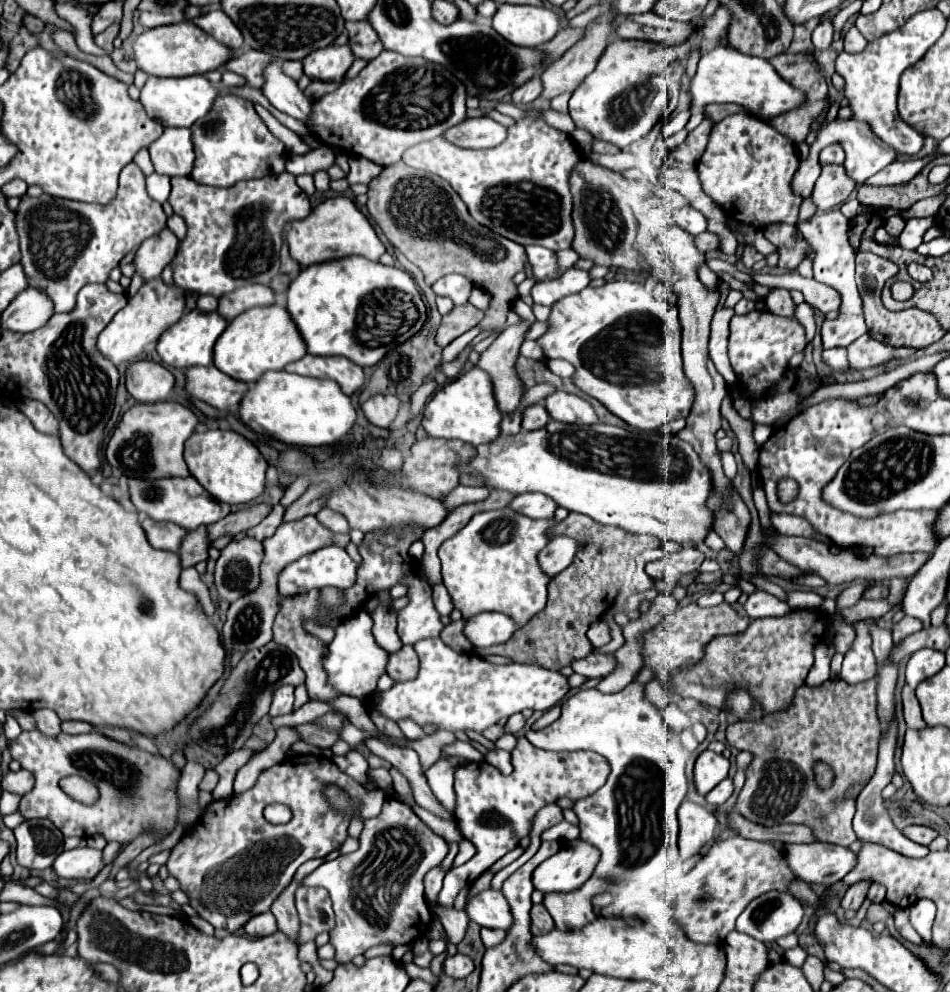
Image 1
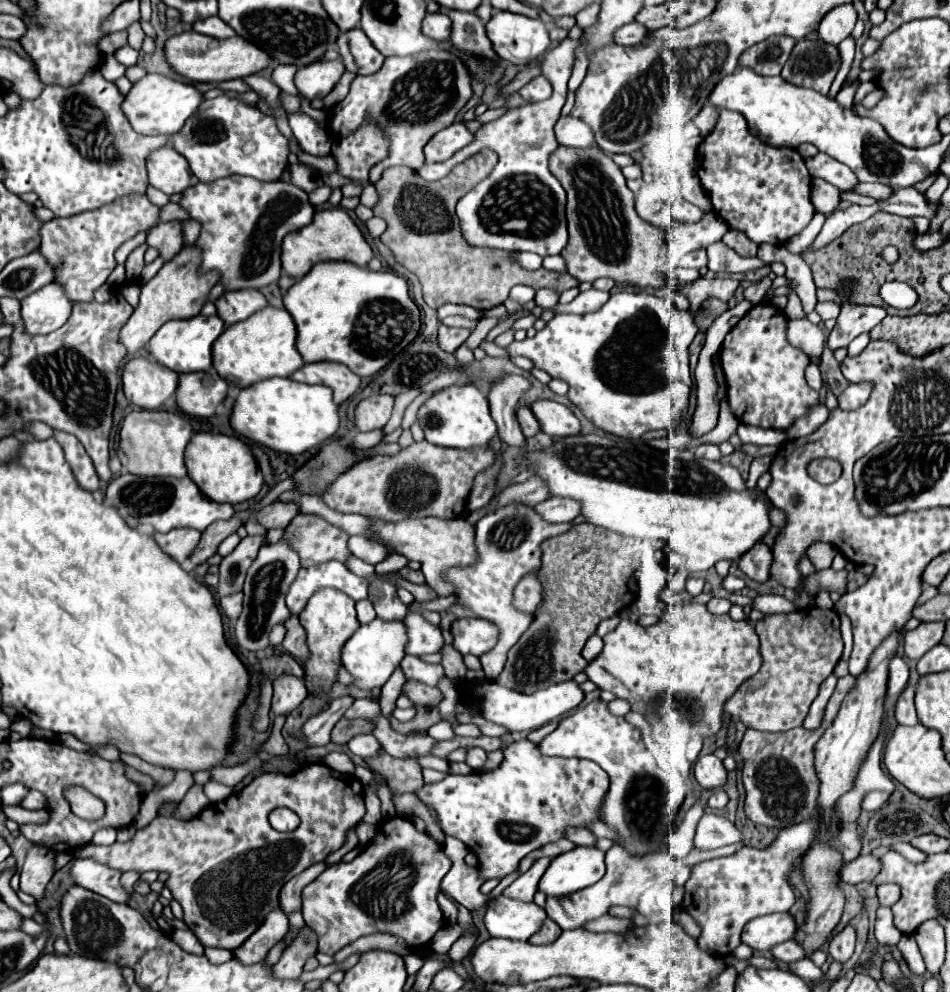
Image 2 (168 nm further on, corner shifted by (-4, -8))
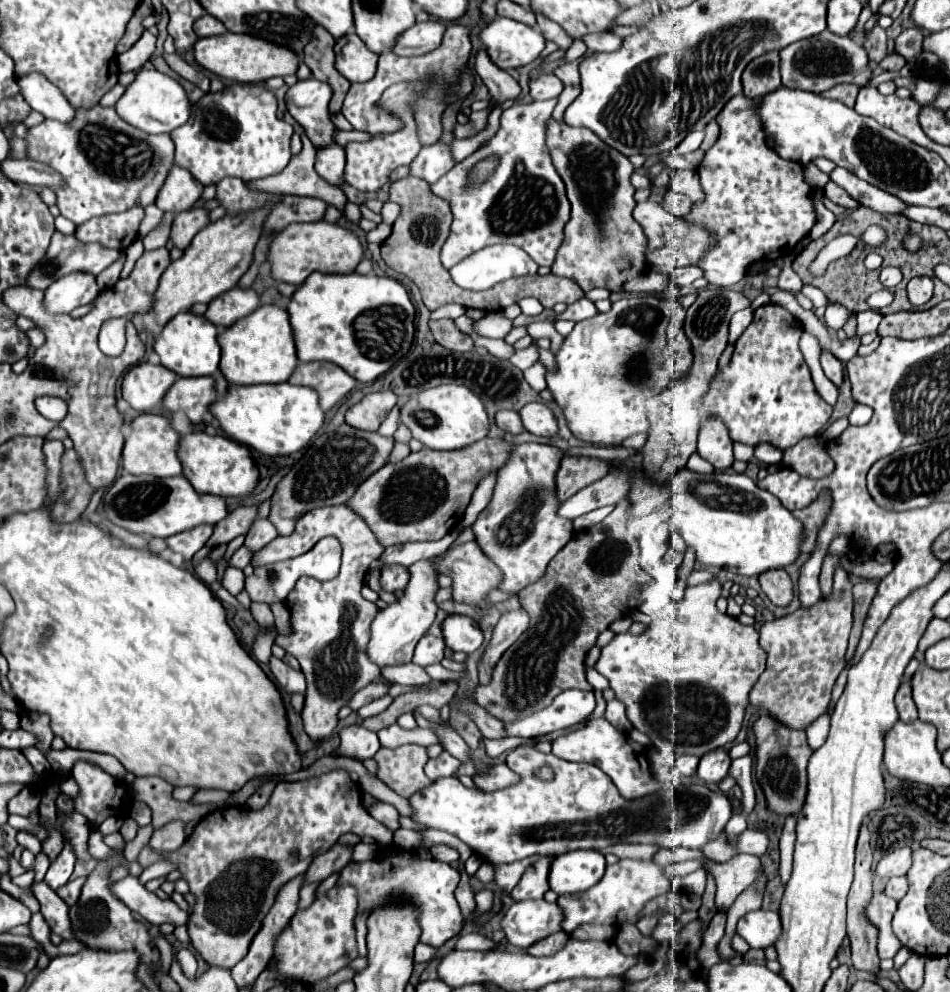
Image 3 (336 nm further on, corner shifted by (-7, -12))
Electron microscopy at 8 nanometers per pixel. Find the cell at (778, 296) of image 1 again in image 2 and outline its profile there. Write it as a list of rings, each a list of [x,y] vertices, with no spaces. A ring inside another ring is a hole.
[[[808,319],[788,321],[788,341],[794,347],[802,349],[810,359],[820,359],[826,345],[826,337],[822,329],[810,323]]]

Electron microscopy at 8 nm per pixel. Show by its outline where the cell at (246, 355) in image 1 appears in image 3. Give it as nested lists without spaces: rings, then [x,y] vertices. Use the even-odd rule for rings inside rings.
[[[261,305],[251,317],[245,317],[231,325],[231,329],[219,333],[219,345],[223,349],[219,369],[231,385],[285,383],[299,363],[289,315],[277,305]]]

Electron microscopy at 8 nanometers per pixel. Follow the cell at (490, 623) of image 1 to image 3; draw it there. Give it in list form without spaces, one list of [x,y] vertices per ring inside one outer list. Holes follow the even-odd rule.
[[[449,615],[443,621],[443,637],[453,651],[463,651],[467,655],[483,645],[483,631],[477,621],[467,615]]]

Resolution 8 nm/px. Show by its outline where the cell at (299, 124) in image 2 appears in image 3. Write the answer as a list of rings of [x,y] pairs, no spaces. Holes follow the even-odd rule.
[[[323,145],[317,149],[315,155],[315,171],[329,183],[341,185],[343,183],[343,165],[345,165],[345,151],[341,145]]]

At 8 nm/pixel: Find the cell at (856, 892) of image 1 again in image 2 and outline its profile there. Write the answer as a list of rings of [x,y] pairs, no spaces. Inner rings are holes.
[[[848,925],[842,933],[832,937],[828,943],[828,951],[832,959],[838,963],[846,963],[854,953],[854,941],[856,941],[856,931],[852,925]]]

